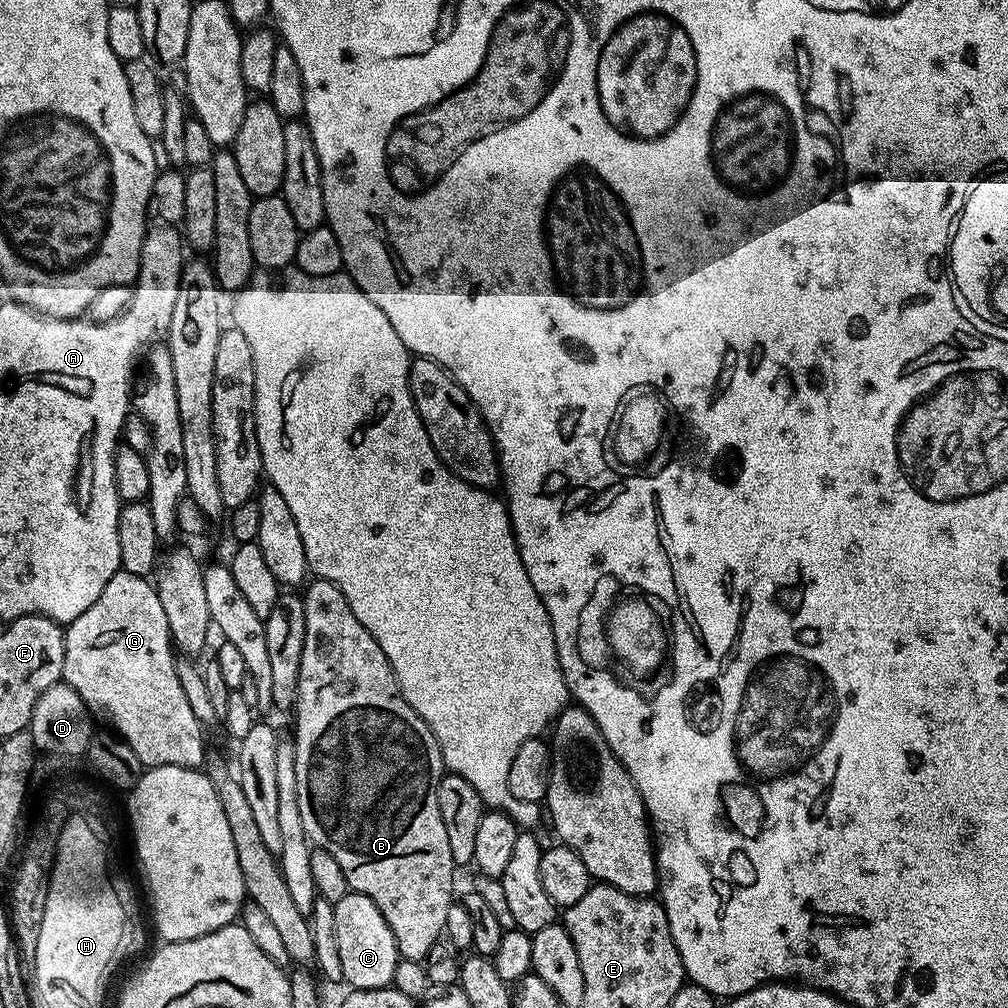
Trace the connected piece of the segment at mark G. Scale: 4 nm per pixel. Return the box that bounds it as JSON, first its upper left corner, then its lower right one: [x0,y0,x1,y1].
[63,570,206,770]

